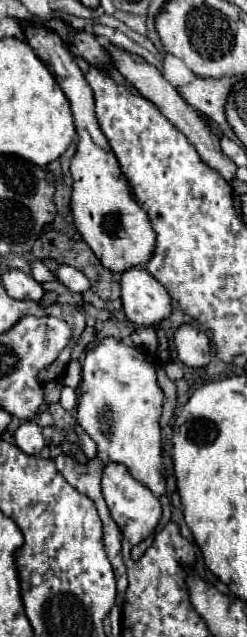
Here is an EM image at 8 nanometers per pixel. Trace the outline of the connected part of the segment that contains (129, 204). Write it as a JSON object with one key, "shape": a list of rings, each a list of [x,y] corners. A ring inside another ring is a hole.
{"shape":[[[28,25],[26,39],[30,47],[36,51],[36,55],[46,63],[50,73],[56,77],[58,85],[62,87],[62,91],[66,93],[72,105],[76,137],[78,137],[76,153],[70,161],[70,173],[74,177],[72,215],[80,235],[84,237],[84,241],[90,245],[90,249],[96,253],[96,257],[102,261],[106,269],[114,273],[122,273],[130,267],[144,267],[146,261],[152,257],[156,235],[152,231],[146,211],[134,201],[130,185],[124,173],[120,171],[120,165],[106,141],[106,135],[98,125],[94,113],[94,93],[84,73],[76,65],[74,55],[68,51],[64,41],[46,27]]]}

